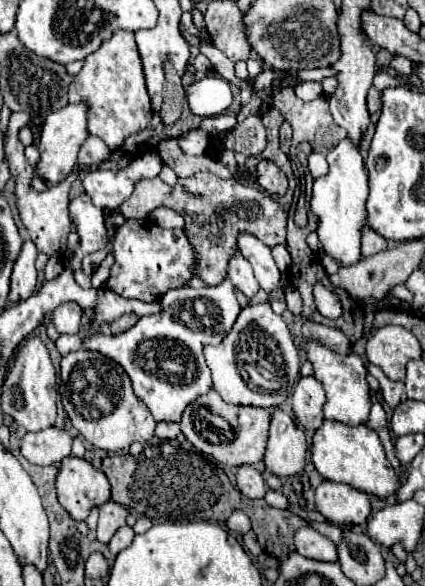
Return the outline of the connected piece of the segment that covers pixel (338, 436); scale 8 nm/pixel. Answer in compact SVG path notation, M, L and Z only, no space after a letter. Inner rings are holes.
M324 420L324 424L312 436L312 462L318 474L332 482L344 482L360 488L362 492L386 498L396 494L400 478L396 476L392 464L386 460L382 442L366 424L348 426L336 420Z

